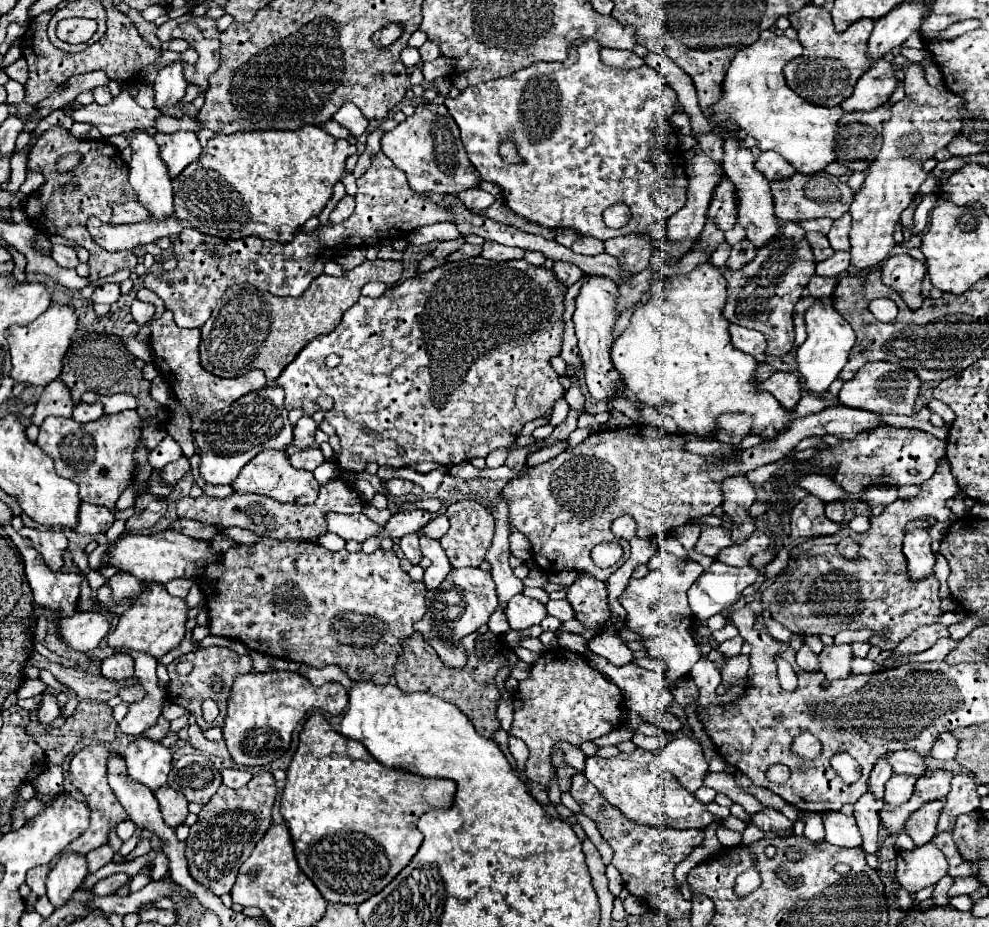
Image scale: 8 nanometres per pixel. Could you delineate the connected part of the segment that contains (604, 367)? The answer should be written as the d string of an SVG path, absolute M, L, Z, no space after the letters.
M590 276L590 280L580 288L580 292L578 292L578 296L576 296L576 312L574 312L574 326L576 326L576 336L578 336L578 348L580 348L580 358L582 358L582 362L584 362L584 380L586 380L586 386L588 386L588 392L590 392L590 396L592 398L596 398L596 400L606 400L606 402L610 402L610 400L614 400L614 398L618 398L618 394L620 392L624 392L624 390L620 390L620 388L626 388L626 384L624 384L624 380L622 380L622 376L618 374L618 370L614 368L614 364L612 364L612 360L610 360L610 350L612 350L612 344L614 344L614 336L612 336L612 330L614 330L614 324L616 324L616 320L618 320L618 310L616 310L616 304L618 304L618 284L616 282L610 282L608 278L596 278L596 276Z

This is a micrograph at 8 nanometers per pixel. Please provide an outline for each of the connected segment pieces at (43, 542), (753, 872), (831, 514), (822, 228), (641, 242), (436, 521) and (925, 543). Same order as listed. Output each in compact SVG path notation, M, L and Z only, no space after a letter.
M20 528L20 534L32 540L32 546L42 554L44 562L50 566L50 570L58 572L64 564L62 556L68 548L68 540L64 536L62 530L54 532L54 530L36 530L36 528Z
M749 868L744 871L736 879L734 885L734 891L738 896L746 896L756 890L761 884L761 878L758 870L755 868Z
M826 504L826 516L834 522L842 522L844 520L844 504Z
M816 218L816 220L802 220L800 224L806 226L806 230L816 230L816 232L828 234L828 230L832 226L832 220L830 218Z
M648 232L606 240L604 246L606 252L618 258L618 262L622 262L622 268L630 270L632 274L642 272L650 264L650 258L654 254L654 238Z
M438 514L436 518L432 518L432 520L422 528L422 532L424 532L426 536L436 538L436 540L440 540L440 538L446 534L446 530L448 530L448 520L444 518L444 514Z
M924 528L908 532L904 538L904 556L908 560L908 578L914 582L934 576L936 556L932 554L930 544L932 544L932 540Z

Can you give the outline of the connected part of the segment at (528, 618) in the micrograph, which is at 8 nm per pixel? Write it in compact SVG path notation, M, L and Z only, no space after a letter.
M516 594L506 606L506 618L510 622L510 628L524 630L528 626L540 624L546 618L546 606L534 598Z

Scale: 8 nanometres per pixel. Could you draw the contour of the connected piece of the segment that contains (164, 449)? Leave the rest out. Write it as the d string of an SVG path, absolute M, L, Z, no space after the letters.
M166 434L164 440L150 452L150 466L152 468L164 468L166 464L170 464L172 460L178 460L182 456L182 450L178 446L178 442Z

